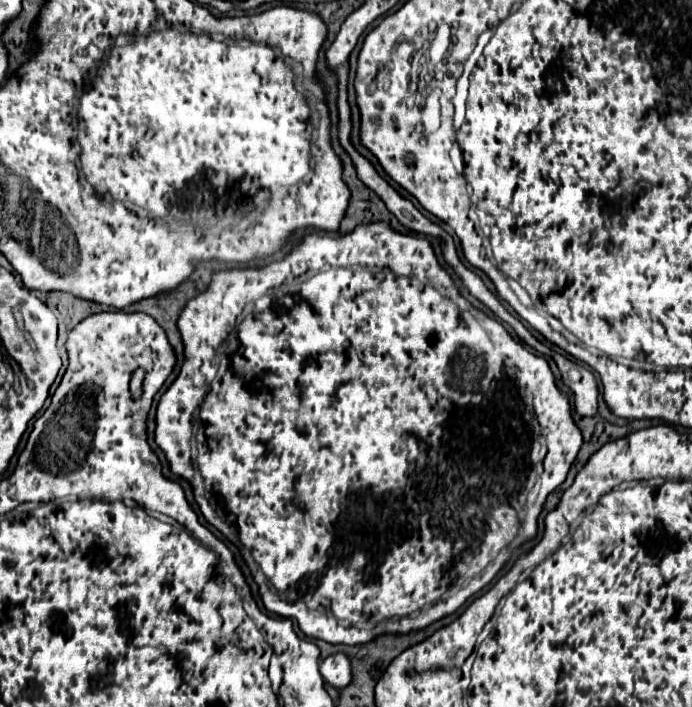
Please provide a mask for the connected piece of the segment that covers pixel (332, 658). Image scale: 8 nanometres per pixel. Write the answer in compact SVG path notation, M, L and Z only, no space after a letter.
M332 653L320 663L322 679L334 689L344 689L352 681L351 663L344 653Z

